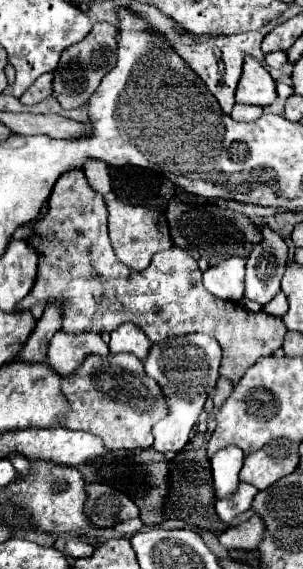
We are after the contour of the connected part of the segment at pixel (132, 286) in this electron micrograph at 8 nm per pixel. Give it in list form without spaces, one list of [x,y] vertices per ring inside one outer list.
[[[70,170],[58,178],[54,184],[52,196],[48,200],[48,212],[46,218],[40,218],[34,222],[34,234],[28,238],[30,246],[36,248],[40,254],[40,268],[38,268],[38,280],[32,288],[32,292],[18,304],[18,310],[30,310],[40,300],[52,302],[56,298],[64,298],[64,322],[62,328],[68,334],[80,334],[80,332],[114,332],[124,322],[134,322],[138,328],[142,328],[152,342],[160,342],[164,338],[174,338],[190,332],[204,332],[218,340],[222,346],[224,356],[221,359],[219,369],[220,376],[224,376],[236,384],[244,372],[256,364],[256,360],[264,356],[272,356],[286,336],[286,326],[282,318],[270,316],[266,312],[248,312],[246,308],[236,302],[226,302],[220,298],[214,298],[210,292],[202,286],[202,272],[198,268],[198,262],[182,248],[170,248],[166,252],[158,252],[152,256],[150,266],[144,272],[134,272],[126,264],[122,264],[110,244],[106,218],[108,210],[104,204],[104,198],[94,192],[82,170]]]

